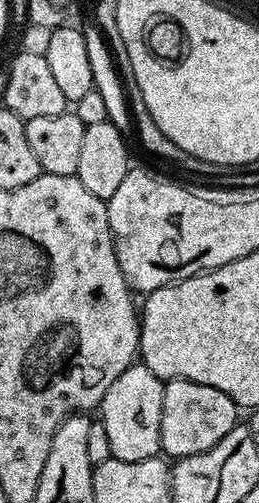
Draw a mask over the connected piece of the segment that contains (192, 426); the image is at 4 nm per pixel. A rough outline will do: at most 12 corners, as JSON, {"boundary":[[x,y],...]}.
{"boundary":[[192,380],[163,386],[160,449],[201,454],[240,409]]}

